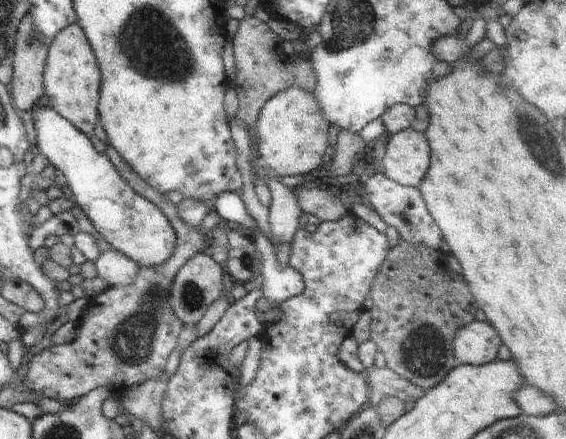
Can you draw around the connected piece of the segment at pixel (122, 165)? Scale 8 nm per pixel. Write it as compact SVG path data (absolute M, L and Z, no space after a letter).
M108 144L104 153L110 159L118 174L130 185L130 188L133 188L134 192L137 192L140 196L152 201L164 213L164 216L170 221L172 228L175 230L176 246L173 255L165 263L154 268L139 269L139 274L132 284L118 287L108 286L104 292L89 298L81 319L76 321L78 334L74 336L74 339L68 343L54 344L53 346L44 344L39 348L36 355L28 358L31 363L30 371L28 376L22 378L23 386L26 386L30 393L35 393L38 397L54 398L59 402L80 398L88 394L91 389L102 387L111 387L112 390L120 392L148 379L157 379L163 374L166 360L176 348L178 335L183 329L183 324L178 318L175 318L168 304L170 287L178 269L186 264L191 256L200 252L200 246L209 240L208 236L199 228L186 224L179 217L176 204L168 200L166 194L152 188L145 180L142 180L112 145Z

